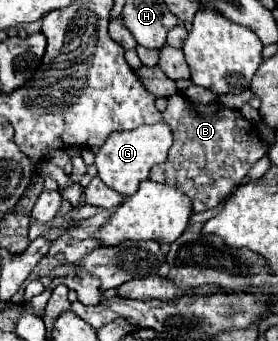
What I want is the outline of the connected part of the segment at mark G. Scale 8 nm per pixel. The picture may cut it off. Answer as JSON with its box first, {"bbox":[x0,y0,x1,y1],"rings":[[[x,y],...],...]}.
{"bbox":[96,122,172,196],"rings":[[[164,122],[152,126],[140,126],[130,132],[114,132],[108,136],[106,144],[96,154],[98,176],[102,182],[124,196],[132,196],[138,190],[138,184],[148,178],[148,172],[154,164],[166,162],[168,150],[172,146],[172,132],[170,126]]]}

